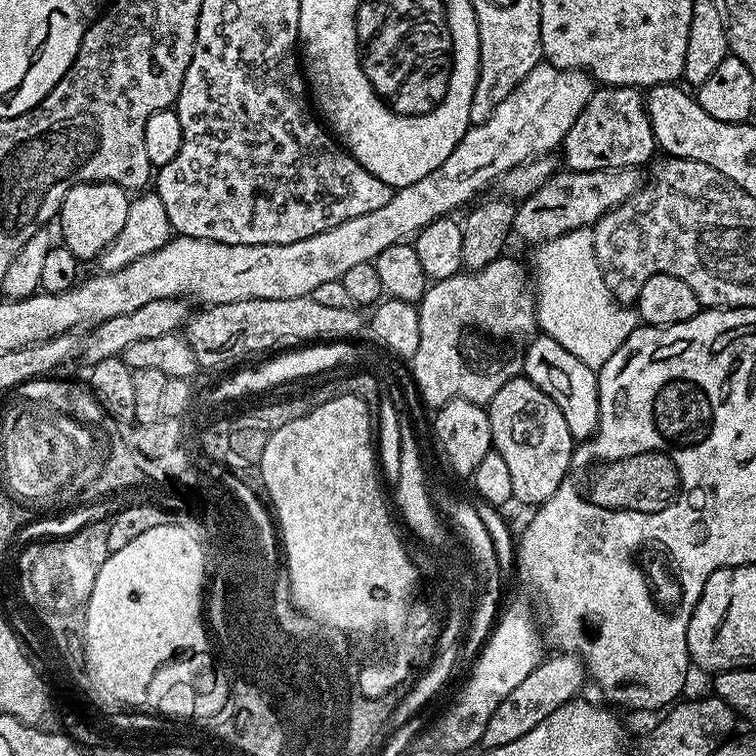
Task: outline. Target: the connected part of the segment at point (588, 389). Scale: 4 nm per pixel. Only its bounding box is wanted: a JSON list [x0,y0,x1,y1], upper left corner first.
[523,334,598,442]

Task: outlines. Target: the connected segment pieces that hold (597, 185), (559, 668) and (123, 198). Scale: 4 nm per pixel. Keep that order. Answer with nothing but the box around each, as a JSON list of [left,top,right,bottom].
[[512,168,640,246],[480,654,586,749],[58,182,130,262]]

